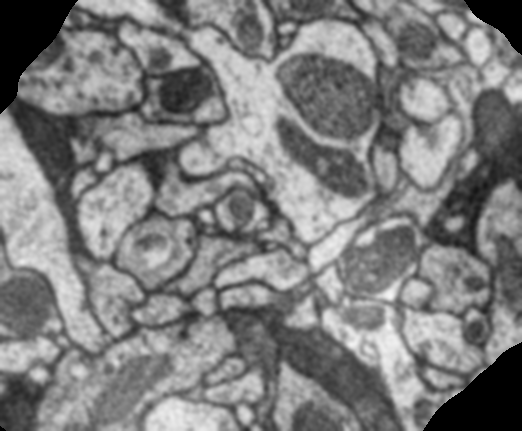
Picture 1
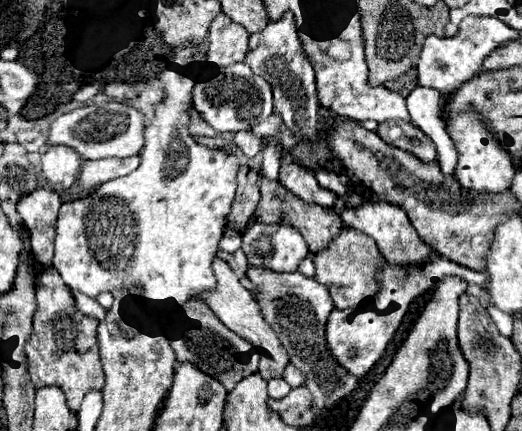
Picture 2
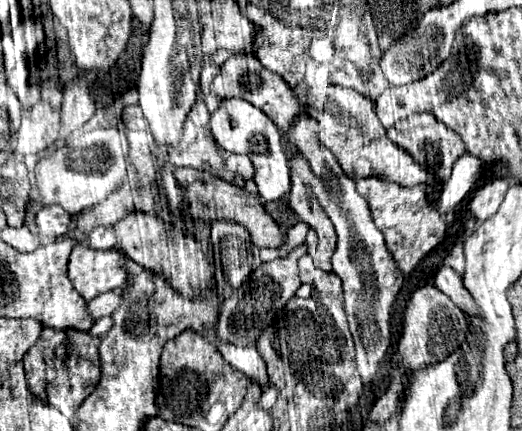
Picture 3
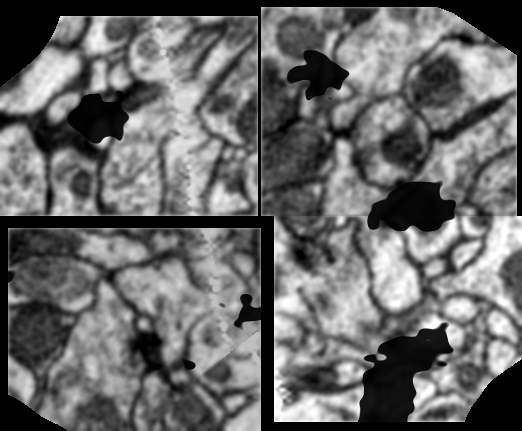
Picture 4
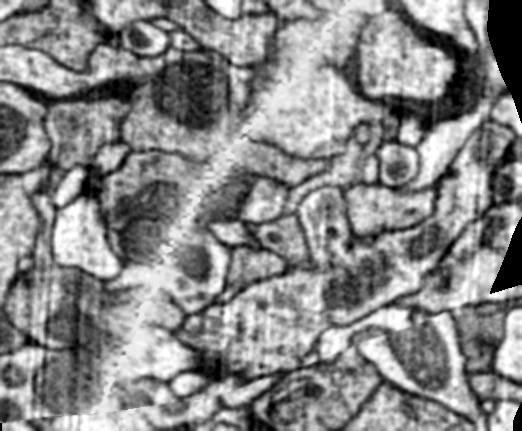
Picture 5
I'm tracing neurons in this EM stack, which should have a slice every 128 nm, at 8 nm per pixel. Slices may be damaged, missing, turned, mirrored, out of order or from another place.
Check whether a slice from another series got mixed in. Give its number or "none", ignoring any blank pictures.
none

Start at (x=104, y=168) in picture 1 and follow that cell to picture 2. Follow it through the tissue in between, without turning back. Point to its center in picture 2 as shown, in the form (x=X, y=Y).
(x=292, y=376)

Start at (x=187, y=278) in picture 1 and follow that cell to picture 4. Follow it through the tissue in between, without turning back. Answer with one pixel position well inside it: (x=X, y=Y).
(x=334, y=278)

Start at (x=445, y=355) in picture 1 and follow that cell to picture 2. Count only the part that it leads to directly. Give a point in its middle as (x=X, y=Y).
(x=240, y=0)

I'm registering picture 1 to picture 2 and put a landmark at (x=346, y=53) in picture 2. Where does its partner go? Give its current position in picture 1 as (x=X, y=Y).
(x=331, y=381)

